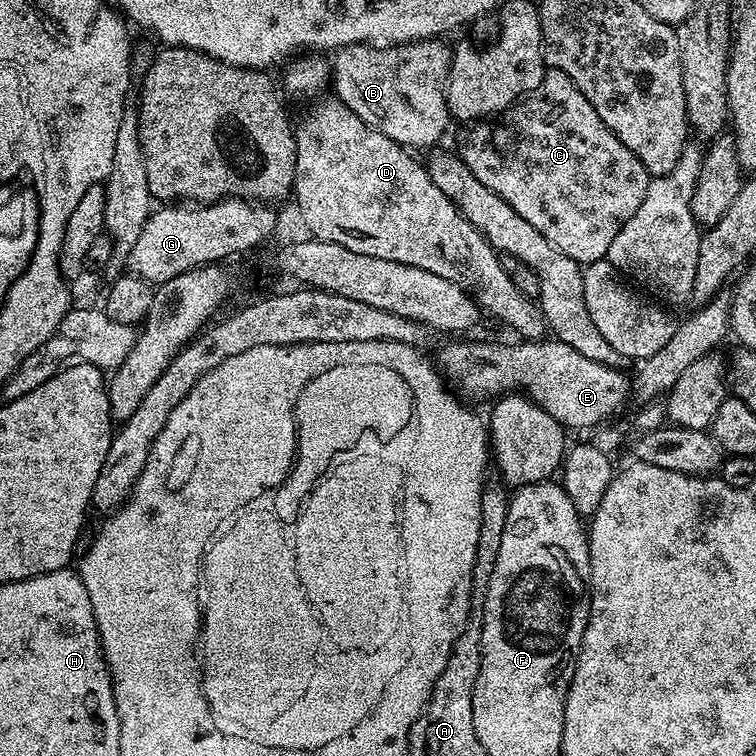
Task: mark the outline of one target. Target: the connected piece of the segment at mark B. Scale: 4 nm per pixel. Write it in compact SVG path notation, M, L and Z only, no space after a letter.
M433 38L430 40L411 40L409 44L391 44L389 48L376 48L373 44L351 44L345 48L339 49L335 53L334 59L331 61L332 79L330 81L330 88L335 99L340 100L345 106L354 114L358 114L358 118L362 118L362 122L366 122L372 128L376 128L382 134L386 134L386 138L390 138L394 142L404 145L409 150L417 150L416 148L426 148L430 144L436 144L444 136L444 131L450 125L450 117L448 115L448 71L452 65L451 47L447 48L444 45L445 41L440 38Z

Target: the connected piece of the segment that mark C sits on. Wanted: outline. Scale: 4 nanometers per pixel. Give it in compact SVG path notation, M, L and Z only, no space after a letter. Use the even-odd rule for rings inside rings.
M548 68L544 74L544 81L536 87L535 94L519 101L511 109L510 115L514 123L520 127L520 137L516 140L516 149L512 156L504 160L502 153L496 149L492 141L491 123L476 122L468 132L468 141L464 144L462 158L466 166L490 190L494 190L518 214L529 218L538 218L539 223L546 229L550 242L562 250L562 254L570 254L585 266L607 257L610 242L622 230L630 218L642 206L642 198L646 198L648 181L650 179L646 166L626 146L622 146L620 139L598 118L598 110L590 106L586 94L574 86L574 82L566 74L556 68Z

